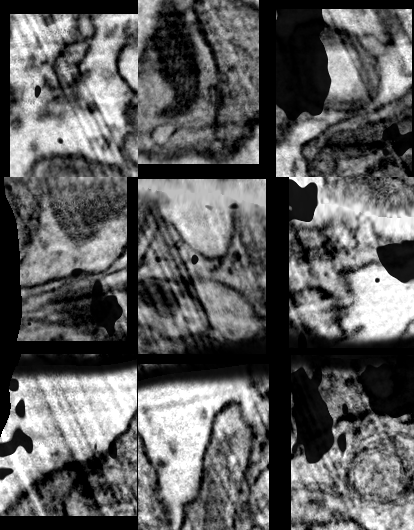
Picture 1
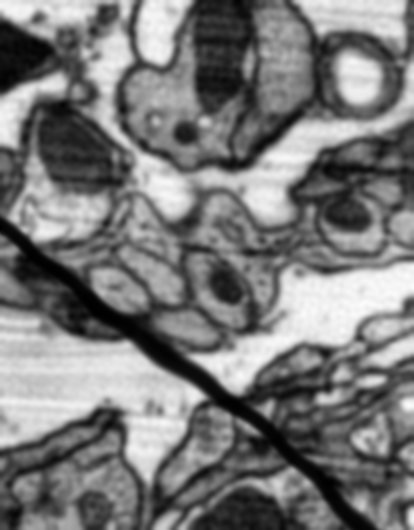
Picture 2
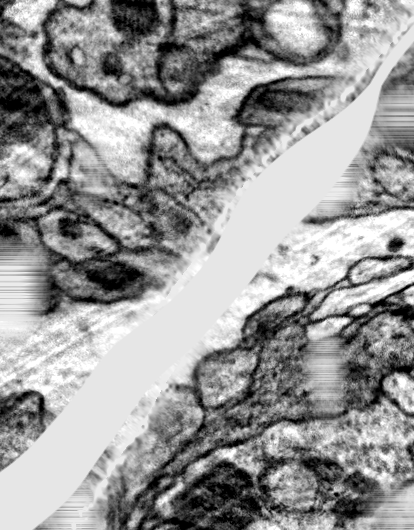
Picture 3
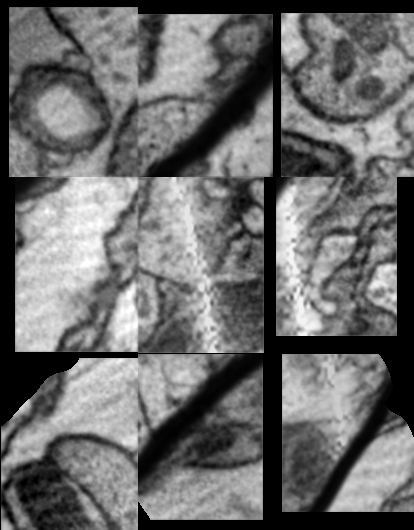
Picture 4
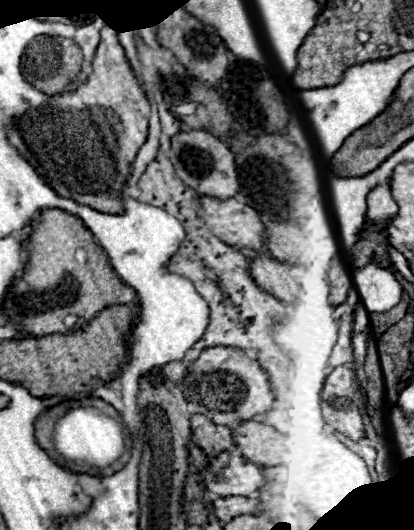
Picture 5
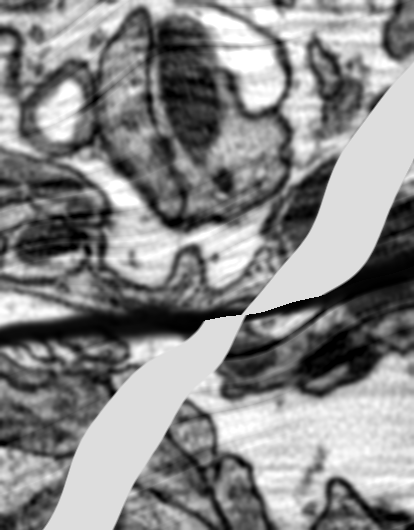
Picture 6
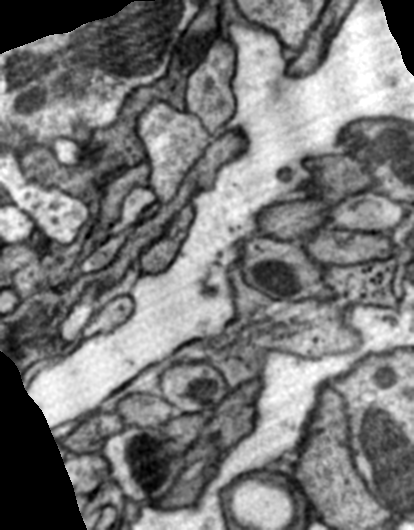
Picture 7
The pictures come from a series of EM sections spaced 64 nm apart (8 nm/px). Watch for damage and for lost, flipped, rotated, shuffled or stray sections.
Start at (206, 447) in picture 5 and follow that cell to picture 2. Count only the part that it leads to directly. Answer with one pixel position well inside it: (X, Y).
(387, 189)

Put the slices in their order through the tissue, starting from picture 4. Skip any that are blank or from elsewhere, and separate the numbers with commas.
4, 7, 2, 3, 6, 1, 5

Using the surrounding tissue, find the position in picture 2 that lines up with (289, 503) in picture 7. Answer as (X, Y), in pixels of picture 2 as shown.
(329, 64)

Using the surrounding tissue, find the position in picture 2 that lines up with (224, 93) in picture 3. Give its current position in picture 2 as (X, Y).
(293, 165)

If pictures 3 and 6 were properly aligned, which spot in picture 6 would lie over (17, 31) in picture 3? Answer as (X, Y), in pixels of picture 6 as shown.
(318, 133)

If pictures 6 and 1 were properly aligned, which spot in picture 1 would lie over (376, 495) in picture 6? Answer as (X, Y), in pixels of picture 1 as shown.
(109, 425)

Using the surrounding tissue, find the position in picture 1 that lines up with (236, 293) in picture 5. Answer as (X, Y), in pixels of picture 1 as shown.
(325, 267)

